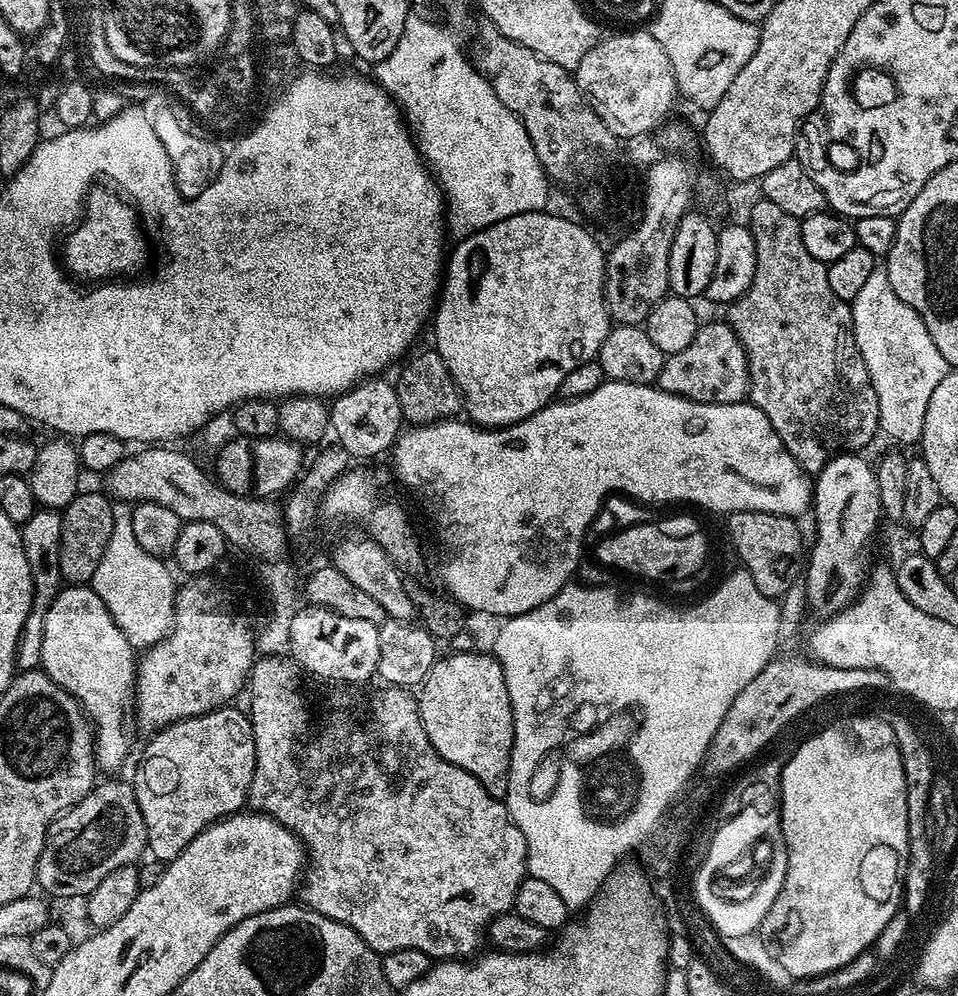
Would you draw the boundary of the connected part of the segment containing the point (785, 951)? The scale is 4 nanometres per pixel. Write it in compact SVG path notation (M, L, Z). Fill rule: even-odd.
M820 731L817 739L808 742L808 748L802 750L796 748L793 751L790 766L786 766L785 799L780 808L779 830L788 852L785 880L781 884L780 893L774 898L773 905L770 906L765 920L761 922L758 929L758 936L768 943L767 951L793 978L798 980L807 980L811 977L826 975L828 972L838 971L873 947L886 924L894 918L901 907L904 870L908 862L908 807L906 806L906 778L902 774L902 758L884 751L874 754L872 760L837 756L838 758L832 758L828 762L828 747L830 747L830 741Z

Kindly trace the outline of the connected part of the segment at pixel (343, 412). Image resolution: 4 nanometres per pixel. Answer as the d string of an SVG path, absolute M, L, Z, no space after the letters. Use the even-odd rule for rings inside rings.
M369 378L355 384L348 392L342 392L331 401L331 435L353 458L380 456L395 445L402 435L406 421L402 406L398 406L395 383L388 384L384 378ZM401 427L401 428L400 428ZM388 448L388 449L387 449Z

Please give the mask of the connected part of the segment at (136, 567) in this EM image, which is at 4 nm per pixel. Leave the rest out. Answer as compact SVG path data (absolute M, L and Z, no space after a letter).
M120 502L113 507L114 530L110 534L110 542L106 542L106 554L102 554L102 562L98 562L98 570L94 570L91 587L106 602L106 610L110 610L110 618L126 634L126 642L134 650L147 650L163 640L172 630L172 619L176 613L177 581L172 581L163 559L150 555L142 546L138 546L138 538L134 538L132 525L132 508Z

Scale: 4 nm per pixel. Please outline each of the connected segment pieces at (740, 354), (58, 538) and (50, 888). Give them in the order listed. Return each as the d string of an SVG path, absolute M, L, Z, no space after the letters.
M723 319L716 320L713 324L701 323L696 332L694 342L686 346L686 350L673 352L665 359L658 387L664 392L681 396L694 402L703 404L743 404L749 399L752 387L752 378L748 373L748 358L738 334Z
M40 508L34 515L19 525L22 538L22 550L26 554L26 562L30 562L32 575L32 608L26 614L26 622L20 631L16 643L17 673L35 672L40 668L42 658L42 630L46 622L46 610L54 602L54 598L61 590L60 579L60 543L62 542L62 515L59 511L50 508Z
M112 780L109 784L100 782L86 794L86 798L82 798L82 802L53 820L48 835L44 838L44 849L36 863L35 883L39 887L41 884L52 896L86 898L95 890L98 882L106 878L106 874L118 870L120 866L136 864L145 855L147 846L146 822L136 801L135 787L131 783L123 784L120 780Z

